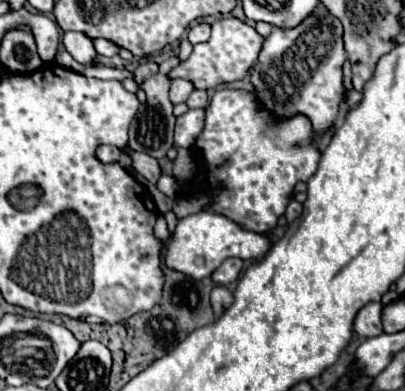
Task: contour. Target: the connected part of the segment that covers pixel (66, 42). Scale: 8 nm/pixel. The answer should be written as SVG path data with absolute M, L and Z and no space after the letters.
M68 31L62 37L62 43L66 51L83 66L93 66L97 52L93 48L91 38L87 38L81 32Z

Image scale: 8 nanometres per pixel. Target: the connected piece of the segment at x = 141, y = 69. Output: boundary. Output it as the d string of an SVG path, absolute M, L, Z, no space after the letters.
M145 62L145 64L139 64L139 66L133 70L137 84L141 84L141 80L145 80L145 76L151 76L151 74L155 74L157 70L159 70L159 66L157 66L155 62Z

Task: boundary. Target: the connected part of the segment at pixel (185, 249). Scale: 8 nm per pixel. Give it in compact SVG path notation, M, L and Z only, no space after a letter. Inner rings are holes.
M201 210L197 214L177 220L175 232L171 234L171 242L167 244L165 266L199 280L211 276L211 272L219 268L225 258L237 256L241 260L251 260L251 258L265 256L267 250L269 250L267 236L245 232L239 224L233 224L233 220Z

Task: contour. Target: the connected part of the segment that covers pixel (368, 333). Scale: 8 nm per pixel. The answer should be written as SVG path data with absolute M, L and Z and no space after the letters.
M369 302L363 306L353 322L353 330L363 336L363 338L373 338L381 334L381 308L383 304L379 302Z

